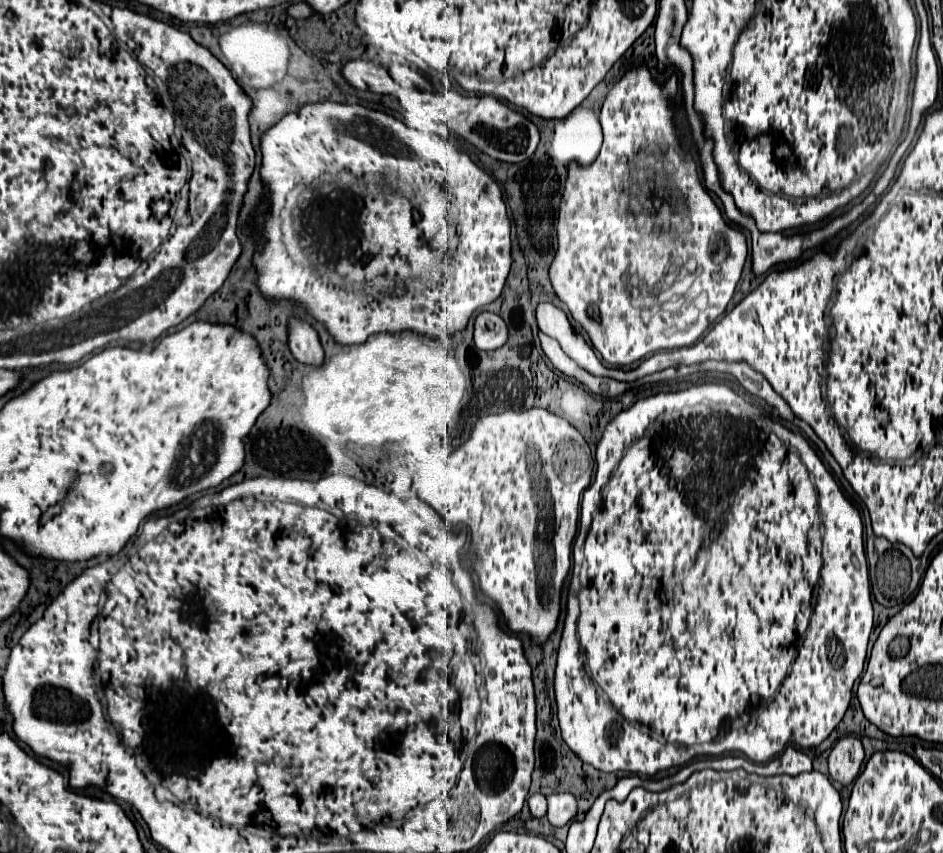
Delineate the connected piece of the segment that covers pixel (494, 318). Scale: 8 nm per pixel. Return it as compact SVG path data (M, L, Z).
M480 312L474 320L474 342L480 350L496 350L508 338L508 328L498 314Z

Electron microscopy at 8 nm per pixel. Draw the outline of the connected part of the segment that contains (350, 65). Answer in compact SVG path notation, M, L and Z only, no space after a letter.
M370 60L346 62L342 66L342 76L358 90L370 90L376 94L394 94L394 90L398 90L398 84L388 76L388 72Z

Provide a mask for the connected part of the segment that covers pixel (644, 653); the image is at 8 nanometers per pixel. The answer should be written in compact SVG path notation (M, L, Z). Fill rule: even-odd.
M706 383L702 386L692 386L682 392L658 394L646 400L638 400L630 410L620 412L606 426L602 440L598 442L596 474L590 488L586 488L582 496L580 526L572 548L574 566L568 586L566 622L558 650L554 688L564 742L570 746L572 752L576 752L576 756L580 756L584 762L592 764L602 772L624 770L632 774L652 776L658 770L682 766L698 754L724 752L742 752L754 762L768 762L772 756L780 754L790 744L800 748L812 748L824 742L830 736L830 732L838 726L850 704L852 686L862 674L866 648L872 632L869 569L862 544L860 514L844 498L830 472L824 468L816 452L802 436L792 434L780 424L774 424L770 418L764 418L758 410L750 410L750 406L752 404L746 404L744 398L738 396L725 383ZM778 552L780 556L784 556L784 560L774 558ZM578 604L582 612L580 616ZM587 664L590 666L590 674L586 672Z

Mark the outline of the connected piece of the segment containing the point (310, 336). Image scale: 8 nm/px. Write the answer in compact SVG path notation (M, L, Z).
M290 318L288 322L288 346L298 362L322 364L324 350L318 340L318 332L302 318Z

